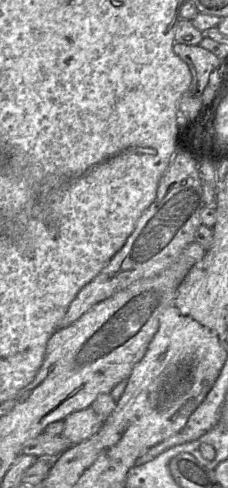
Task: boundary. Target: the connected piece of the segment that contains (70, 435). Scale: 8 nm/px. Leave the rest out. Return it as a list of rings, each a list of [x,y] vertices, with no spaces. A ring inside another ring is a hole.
[[[90,406],[68,415],[62,434],[72,444],[78,444],[95,435],[101,429],[103,422],[104,418],[99,416]]]

